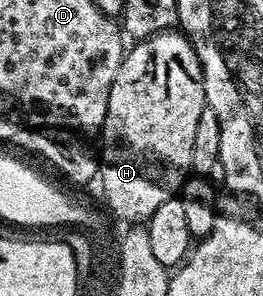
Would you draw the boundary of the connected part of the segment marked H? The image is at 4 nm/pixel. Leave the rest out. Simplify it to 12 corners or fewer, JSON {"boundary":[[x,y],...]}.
{"boundary":[[181,31],[123,55],[102,196],[146,222],[181,193],[207,108]]}

